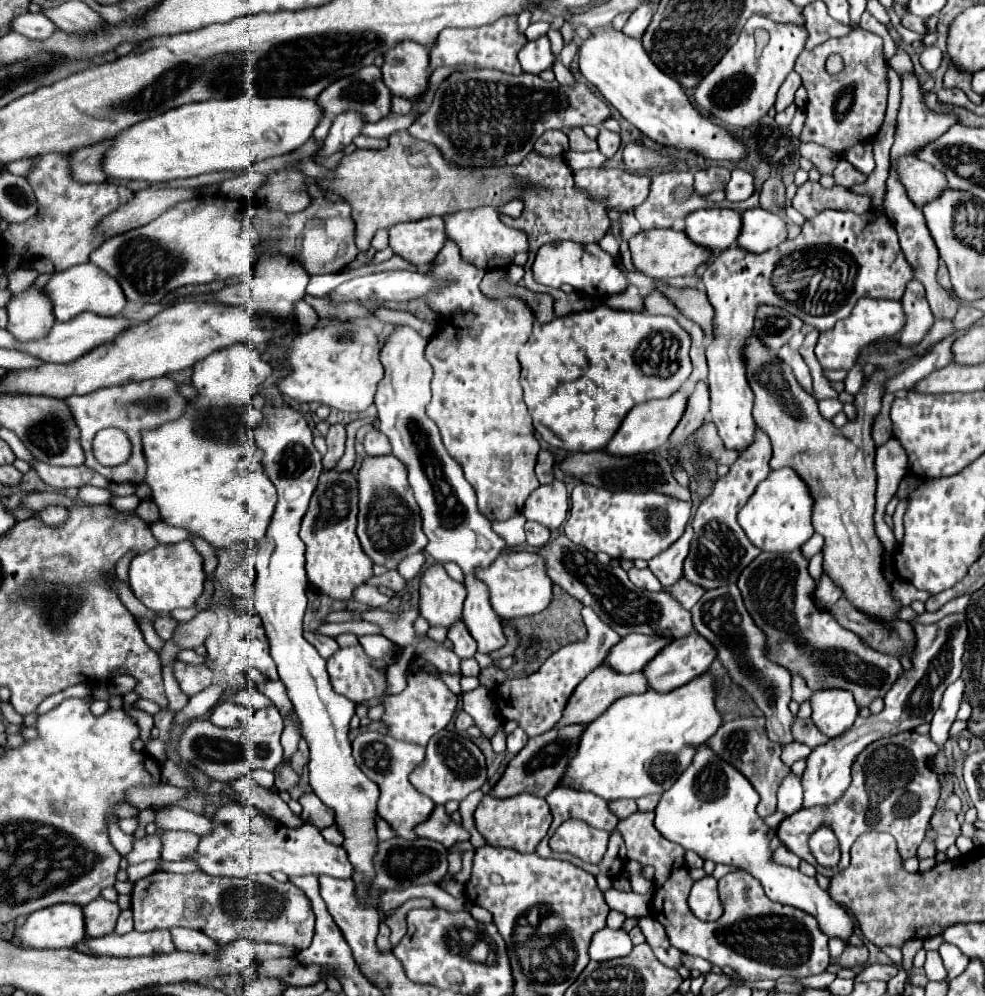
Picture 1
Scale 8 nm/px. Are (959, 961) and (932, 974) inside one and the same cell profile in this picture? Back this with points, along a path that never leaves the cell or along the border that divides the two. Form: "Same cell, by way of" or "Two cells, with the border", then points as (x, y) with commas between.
Two cells, with the border (938, 951), (939, 955), (941, 956), (941, 959), (943, 960), (943, 965), (947, 970), (948, 980)

